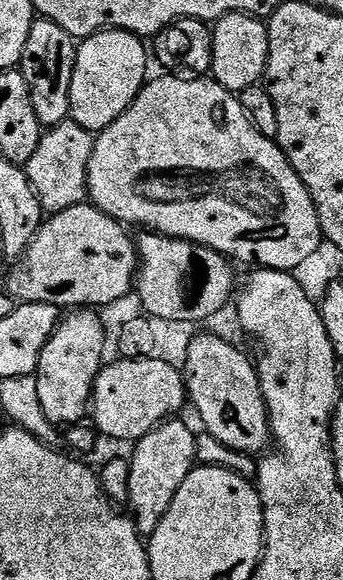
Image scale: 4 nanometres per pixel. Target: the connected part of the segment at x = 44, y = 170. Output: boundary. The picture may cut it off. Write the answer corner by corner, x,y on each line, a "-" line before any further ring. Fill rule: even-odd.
70,119
60,125
50,126
40,136
37,151
33,151
33,159
27,161
25,168
29,183
33,183
33,191
37,191
37,199
41,199
44,210
68,209
74,205
82,205
88,200
89,159
94,150
93,134

